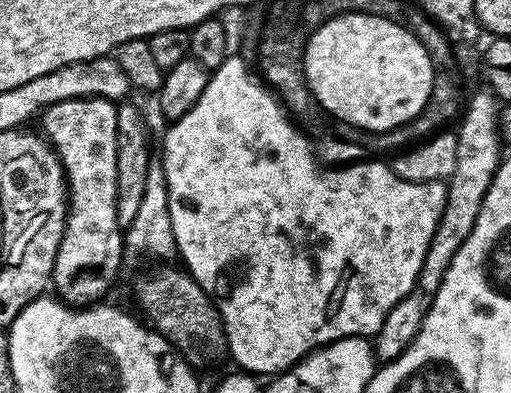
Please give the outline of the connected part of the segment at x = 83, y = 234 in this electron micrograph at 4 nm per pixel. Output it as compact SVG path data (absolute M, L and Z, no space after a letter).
M83 97L52 103L39 116L40 130L61 159L69 211L63 241L55 257L51 287L56 298L78 309L97 305L113 287L121 267L123 229L117 220L115 193L115 129L118 104L103 97Z

